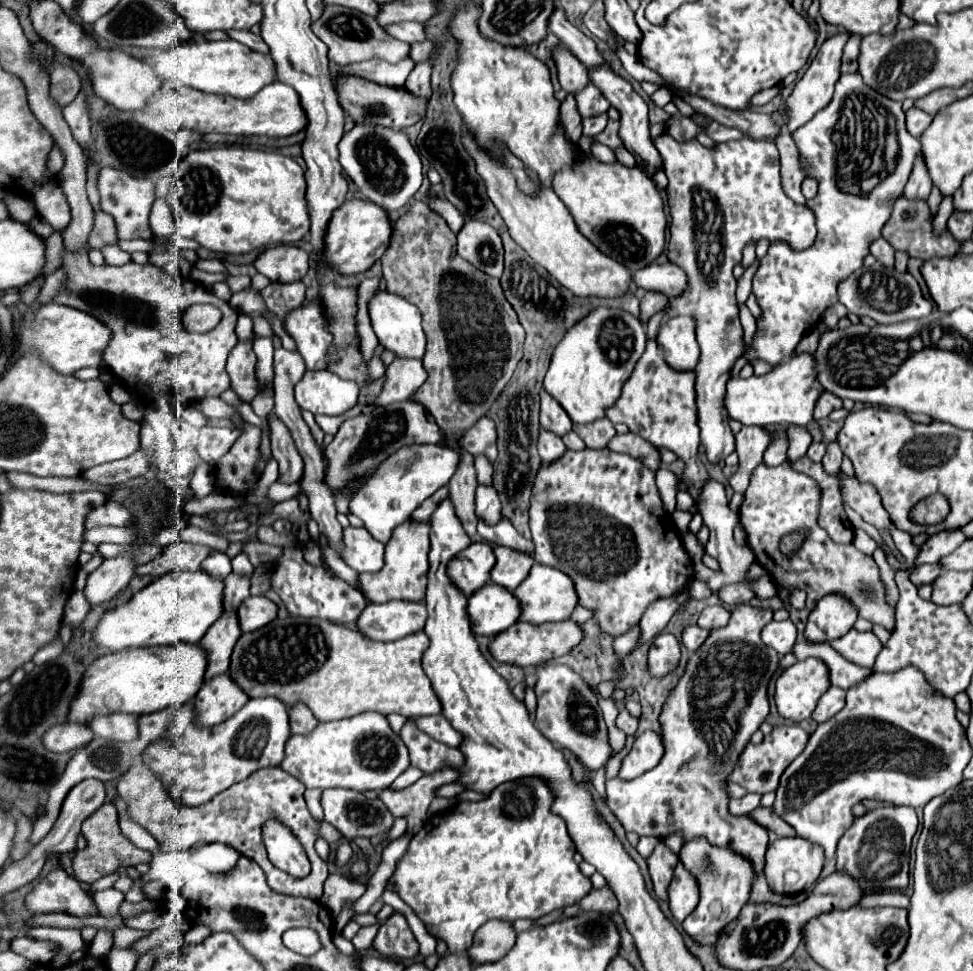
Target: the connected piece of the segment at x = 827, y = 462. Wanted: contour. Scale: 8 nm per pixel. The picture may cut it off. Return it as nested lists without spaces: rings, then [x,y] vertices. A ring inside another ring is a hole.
[[[837,440],[829,442],[827,444],[827,454],[823,458],[823,468],[829,472],[829,474],[837,474],[839,472],[839,466],[841,466],[841,458],[843,458],[843,452],[841,452],[841,446]]]

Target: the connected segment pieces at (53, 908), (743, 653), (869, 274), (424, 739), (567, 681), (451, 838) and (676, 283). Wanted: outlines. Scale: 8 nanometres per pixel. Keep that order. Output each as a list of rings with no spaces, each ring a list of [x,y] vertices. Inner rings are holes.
[[[63,868],[51,870],[25,896],[25,906],[33,914],[65,912],[71,916],[97,916],[97,906],[73,876]]]
[[[739,604],[731,610],[729,624],[723,628],[711,628],[707,640],[701,644],[697,652],[693,652],[687,660],[685,672],[679,678],[677,686],[669,692],[661,714],[661,738],[665,744],[663,760],[643,776],[633,780],[613,778],[607,780],[607,806],[617,816],[627,832],[637,832],[639,836],[655,836],[667,838],[671,834],[681,832],[685,842],[695,838],[705,838],[713,846],[731,848],[739,856],[747,858],[753,866],[755,876],[763,872],[765,852],[769,846],[769,832],[749,816],[733,816],[729,812],[729,792],[727,778],[733,774],[745,746],[753,732],[759,730],[761,722],[769,716],[769,700],[767,688],[769,680],[779,668],[779,654],[765,646],[759,632],[765,624],[773,620],[773,610],[755,608],[751,604]]]
[[[875,262],[871,268],[861,268],[843,280],[843,284],[839,284],[839,302],[845,304],[849,312],[857,316],[871,316],[879,324],[897,324],[913,318],[925,318],[933,310],[931,302],[923,296],[917,280],[909,272],[883,268],[879,262]],[[863,278],[867,278],[867,282],[861,284]]]
[[[409,718],[409,722],[403,726],[401,738],[409,748],[411,764],[423,770],[425,774],[433,774],[445,766],[463,764],[463,754],[457,748],[439,744],[437,740],[431,740],[429,736],[425,736],[421,730],[415,728],[413,718]]]
[[[543,664],[537,666],[537,716],[535,726],[539,732],[549,738],[553,744],[573,750],[585,768],[597,772],[611,758],[613,748],[609,744],[607,726],[591,688],[567,666],[561,664]]]
[[[519,778],[519,780],[511,780],[511,782],[505,782],[505,784],[497,786],[485,800],[479,800],[479,802],[459,802],[453,810],[431,816],[425,822],[423,830],[411,838],[407,854],[397,862],[397,870],[395,870],[395,874],[387,882],[387,890],[393,890],[395,894],[399,894],[401,900],[405,904],[409,904],[413,908],[413,912],[427,924],[429,932],[433,936],[437,936],[437,938],[441,938],[441,940],[447,942],[451,954],[455,954],[455,952],[467,952],[467,948],[473,944],[473,934],[485,922],[489,922],[489,920],[503,920],[503,922],[513,922],[517,918],[535,920],[535,918],[541,918],[541,916],[545,916],[545,914],[549,914],[553,910],[577,904],[587,892],[591,892],[593,886],[591,886],[591,880],[581,874],[577,862],[573,860],[573,856],[577,852],[575,844],[573,844],[573,840],[571,840],[569,832],[567,832],[565,820],[561,816],[557,816],[557,814],[551,812],[553,802],[555,802],[555,794],[547,786],[545,780],[541,780],[541,778]]]
[[[655,262],[635,272],[635,284],[645,290],[659,290],[669,298],[677,298],[687,290],[687,274],[671,262]]]

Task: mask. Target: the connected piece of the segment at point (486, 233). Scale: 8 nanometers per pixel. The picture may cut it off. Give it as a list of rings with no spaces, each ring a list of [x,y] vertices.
[[[467,220],[457,234],[459,256],[489,276],[503,274],[503,244],[497,230],[481,220]]]

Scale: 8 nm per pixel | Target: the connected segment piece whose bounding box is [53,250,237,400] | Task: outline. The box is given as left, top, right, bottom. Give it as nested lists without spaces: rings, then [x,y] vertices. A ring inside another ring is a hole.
[[[63,250],[61,268],[67,274],[65,288],[61,288],[53,302],[77,308],[95,316],[111,328],[111,340],[103,350],[103,364],[111,368],[117,380],[133,390],[145,392],[155,386],[187,388],[189,400],[219,396],[229,388],[225,360],[237,342],[235,324],[237,310],[229,302],[219,300],[201,284],[177,282],[175,276],[151,264],[127,262],[125,266],[93,266],[87,250]],[[191,304],[213,304],[223,312],[221,322],[207,334],[191,334],[183,328],[181,314]]]

